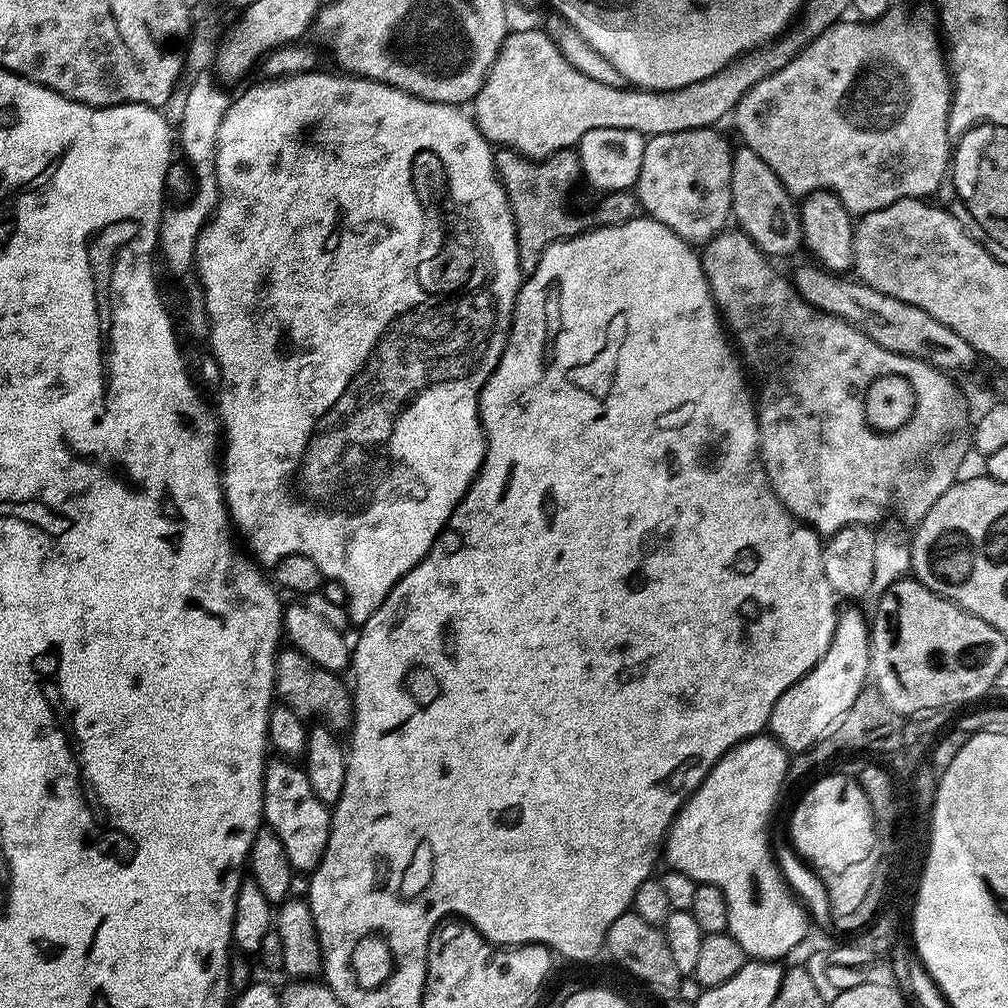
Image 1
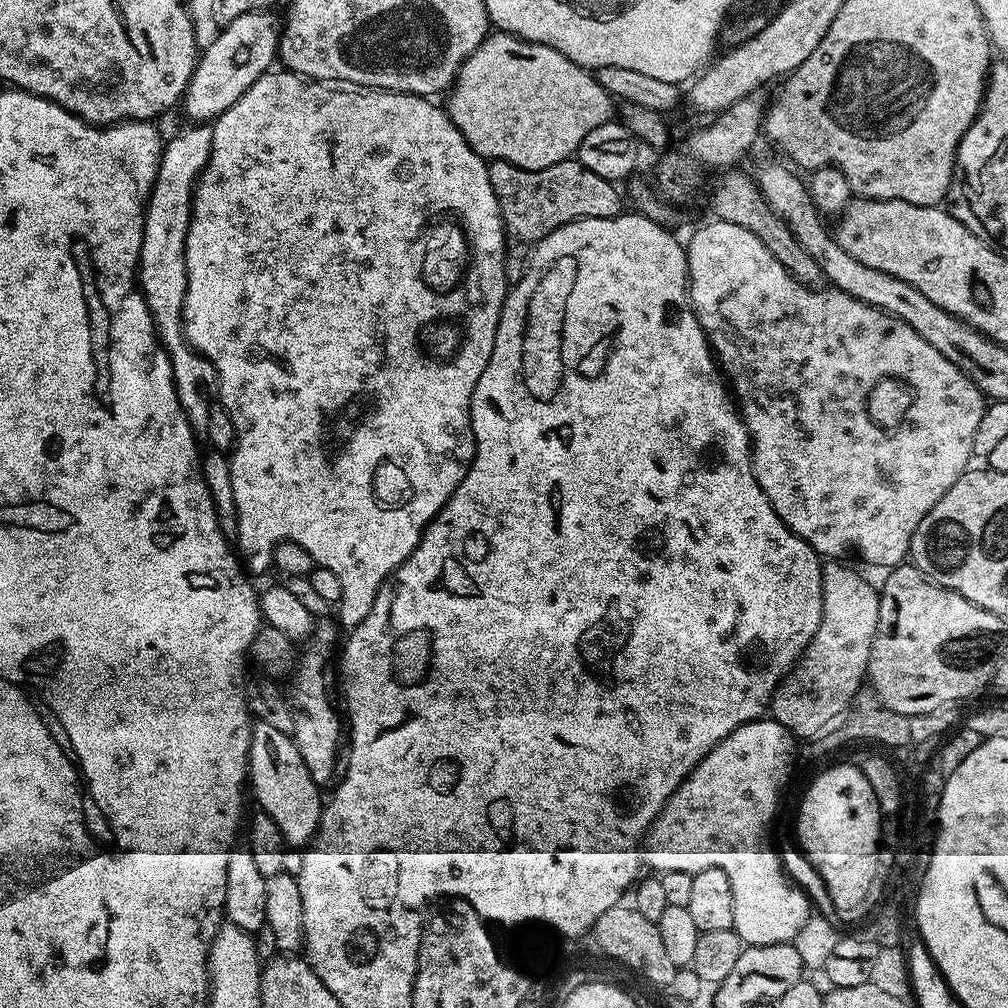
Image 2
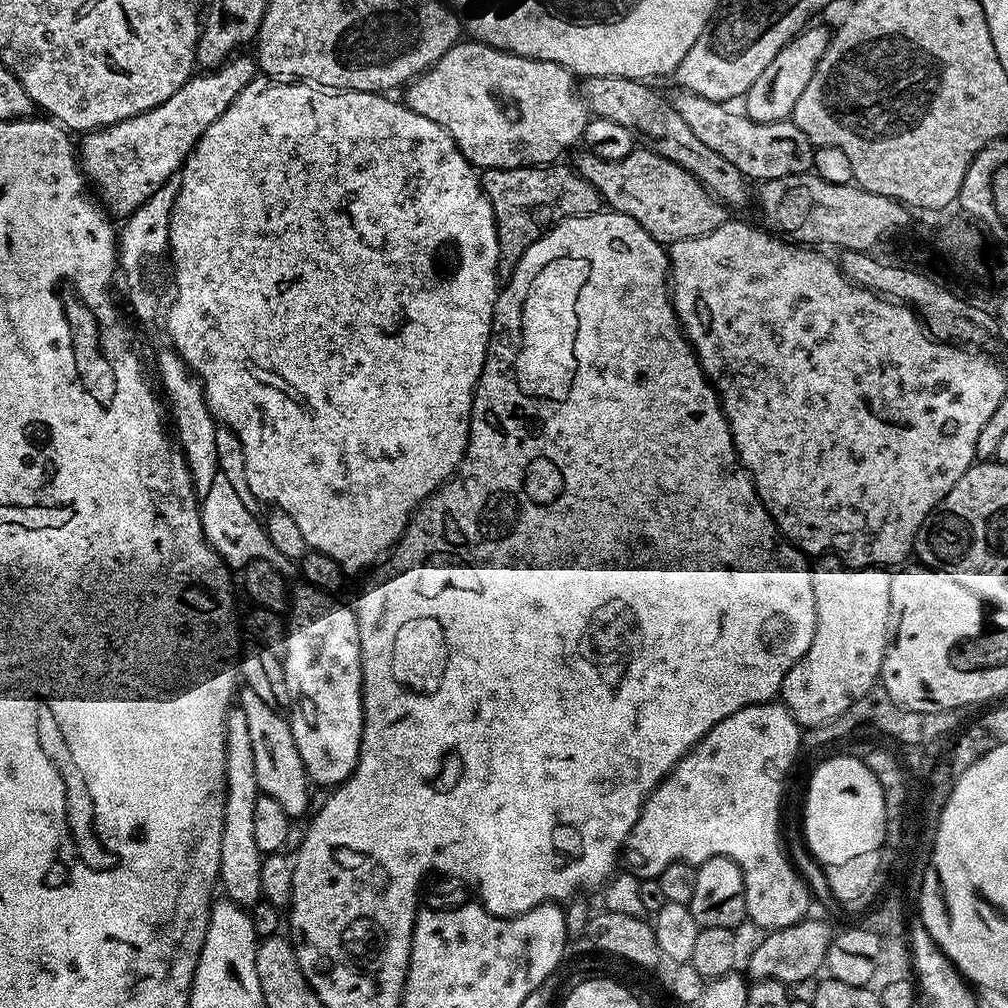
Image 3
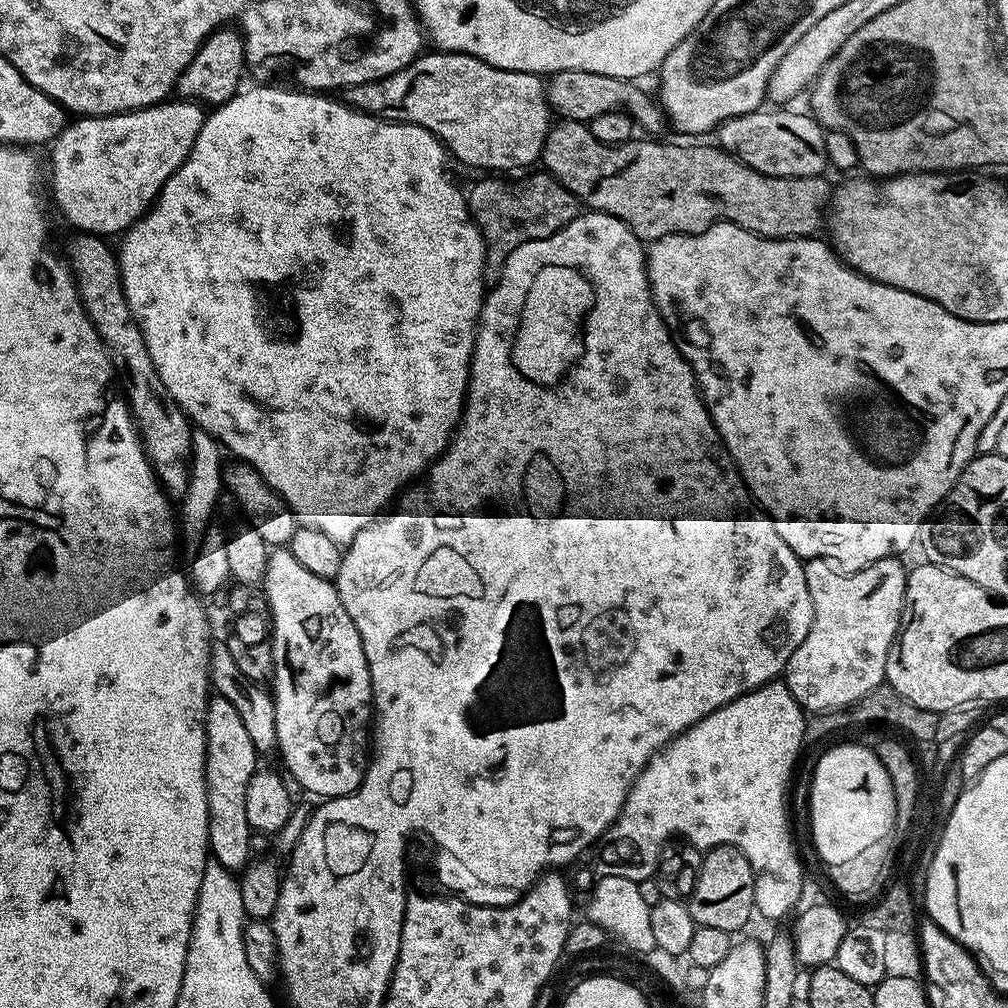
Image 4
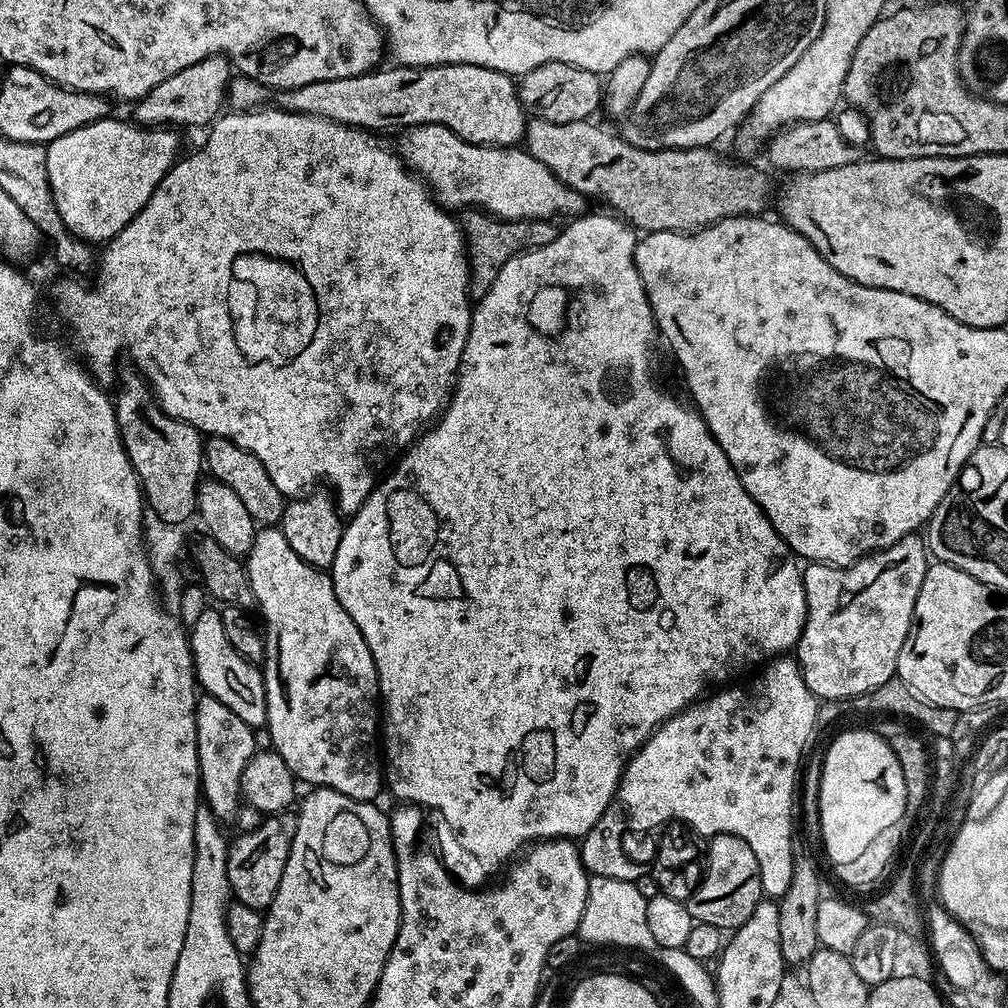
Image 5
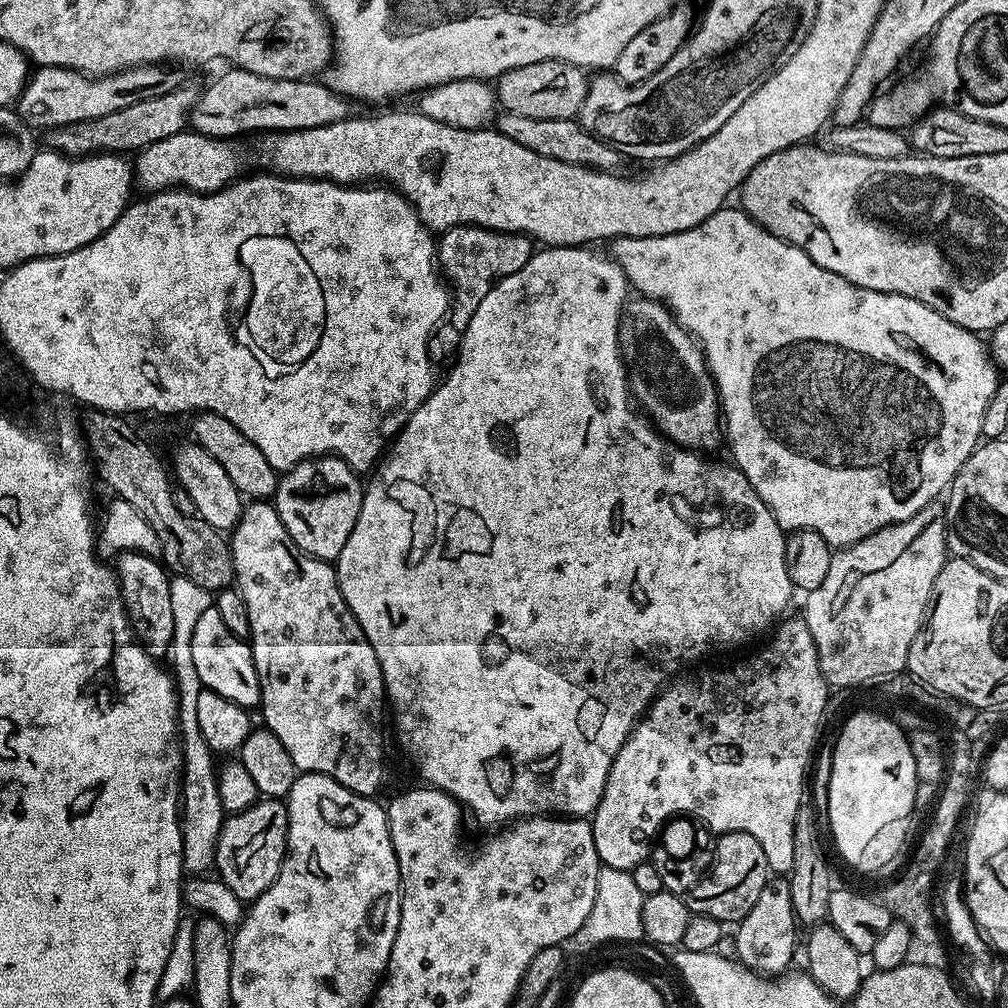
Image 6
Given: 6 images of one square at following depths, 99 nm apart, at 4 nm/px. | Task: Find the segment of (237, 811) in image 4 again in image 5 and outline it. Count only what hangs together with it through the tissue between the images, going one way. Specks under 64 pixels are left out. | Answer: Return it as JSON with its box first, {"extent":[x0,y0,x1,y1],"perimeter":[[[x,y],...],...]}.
{"extent":[195,708,257,822],"perimeter":[[[227,708],[236,722],[200,722],[195,720],[196,741],[200,772],[201,795],[205,805],[215,814],[216,819],[227,822],[241,807],[241,778],[246,762],[257,751],[256,732],[243,722],[234,710]]]}

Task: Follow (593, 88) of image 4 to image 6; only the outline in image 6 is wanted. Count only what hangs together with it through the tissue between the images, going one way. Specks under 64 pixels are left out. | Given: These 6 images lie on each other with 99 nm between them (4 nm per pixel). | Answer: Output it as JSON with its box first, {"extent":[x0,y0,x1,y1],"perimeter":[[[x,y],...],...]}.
{"extent":[494,60,589,119],"perimeter":[[[565,60],[530,62],[530,66],[518,66],[495,77],[494,91],[499,107],[506,112],[522,114],[522,118],[573,119],[579,113],[586,98],[589,77],[585,69]]]}

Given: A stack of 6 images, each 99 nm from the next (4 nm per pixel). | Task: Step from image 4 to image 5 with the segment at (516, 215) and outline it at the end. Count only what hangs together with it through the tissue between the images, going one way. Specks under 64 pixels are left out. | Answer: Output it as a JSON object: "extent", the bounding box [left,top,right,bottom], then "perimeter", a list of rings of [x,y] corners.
{"extent":[459,208,560,301],"perimeter":[[[465,208],[459,213],[460,231],[464,233],[466,255],[470,265],[470,296],[473,301],[481,298],[494,286],[498,270],[510,262],[510,258],[528,252],[532,248],[550,246],[554,238],[560,236],[560,228],[555,219],[550,220],[501,220],[480,208]]]}

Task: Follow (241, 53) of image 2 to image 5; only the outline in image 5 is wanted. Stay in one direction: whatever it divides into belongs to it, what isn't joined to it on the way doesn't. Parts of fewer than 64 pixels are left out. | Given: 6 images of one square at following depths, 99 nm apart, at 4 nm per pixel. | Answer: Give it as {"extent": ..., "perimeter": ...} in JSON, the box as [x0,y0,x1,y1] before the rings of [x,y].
{"extent":[46,118,181,242],"perimeter":[[[105,118],[93,124],[82,126],[78,130],[70,130],[70,134],[54,138],[46,145],[48,149],[48,153],[46,154],[46,170],[48,171],[52,197],[60,211],[61,222],[64,224],[65,228],[67,228],[69,232],[72,232],[79,240],[86,240],[89,242],[97,242],[96,240],[100,240],[99,242],[107,242],[113,240],[113,238],[140,213],[142,206],[146,206],[146,202],[150,202],[150,194],[154,194],[158,182],[162,182],[162,178],[170,171],[172,165],[176,163],[178,157],[181,155],[181,133],[177,131],[177,129],[171,126],[166,128],[146,128],[135,122],[129,122],[129,124],[127,124],[124,120],[112,119],[113,118]]]}

